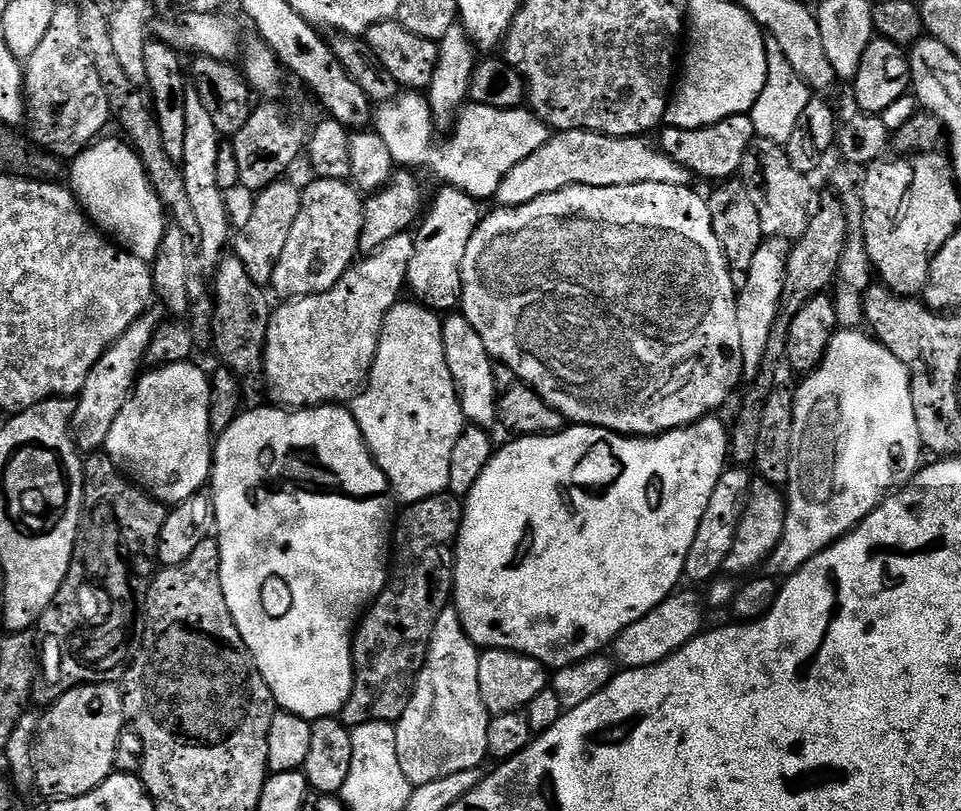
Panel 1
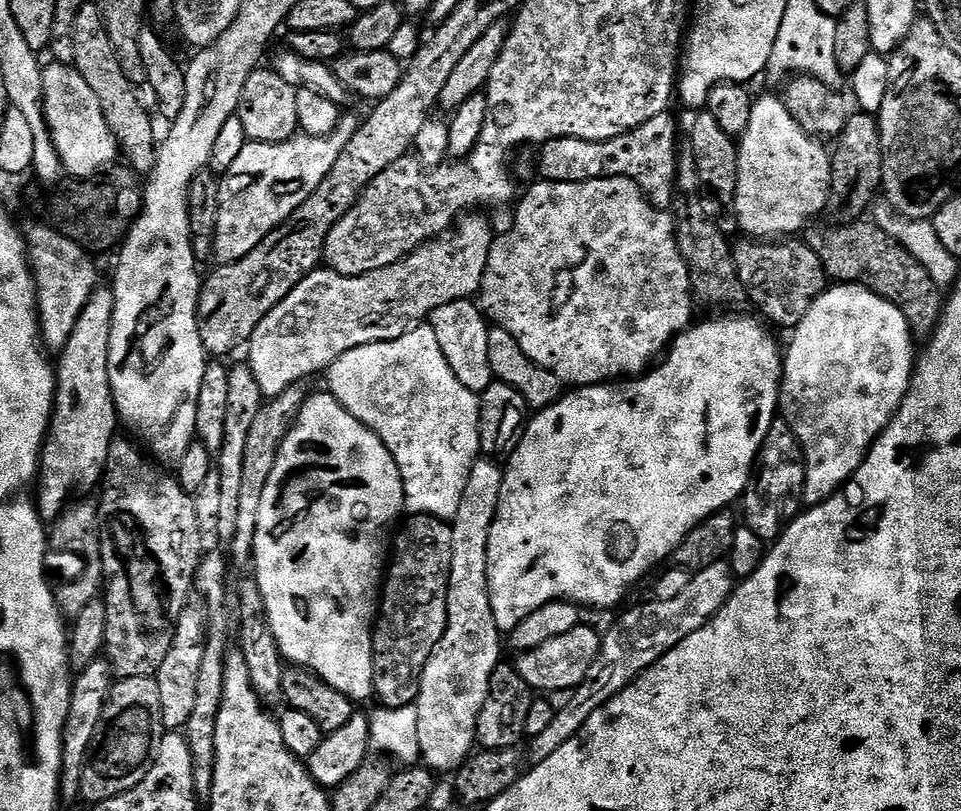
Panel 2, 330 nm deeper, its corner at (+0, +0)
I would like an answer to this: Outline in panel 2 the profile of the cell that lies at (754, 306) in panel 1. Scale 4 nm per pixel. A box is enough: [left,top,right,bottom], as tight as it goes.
[734,95,832,238]

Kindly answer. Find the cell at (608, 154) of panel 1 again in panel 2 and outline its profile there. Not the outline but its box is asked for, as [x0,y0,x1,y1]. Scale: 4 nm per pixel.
[246,214,494,398]

